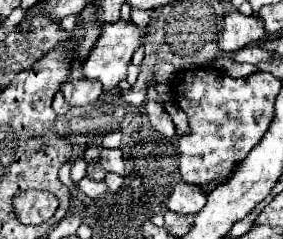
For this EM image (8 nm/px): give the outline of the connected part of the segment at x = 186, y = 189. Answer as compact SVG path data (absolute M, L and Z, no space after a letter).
M178 183L166 203L166 209L180 215L196 215L204 205L206 205L204 191L200 191L196 185Z

